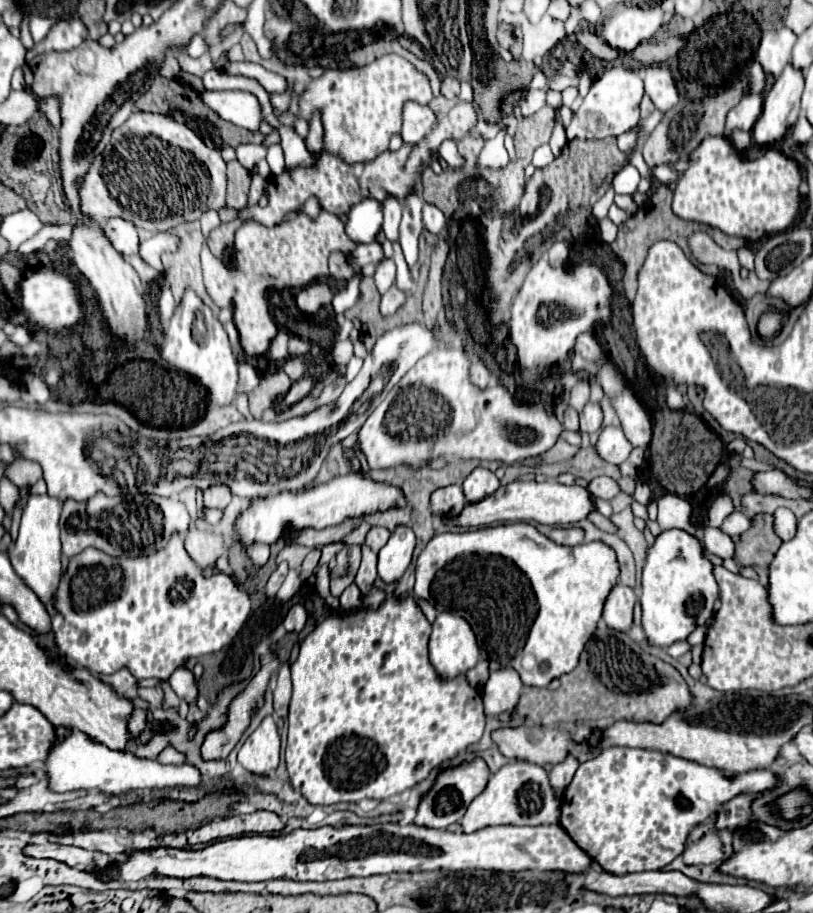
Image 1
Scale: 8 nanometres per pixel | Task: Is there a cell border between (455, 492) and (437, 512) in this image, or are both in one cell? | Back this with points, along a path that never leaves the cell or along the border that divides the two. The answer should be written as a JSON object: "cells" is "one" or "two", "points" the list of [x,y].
{"cells":"one","points":[[447,504]]}

